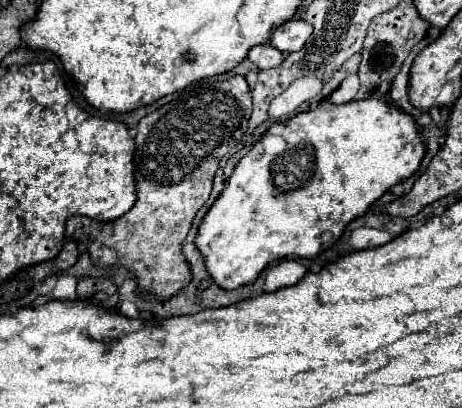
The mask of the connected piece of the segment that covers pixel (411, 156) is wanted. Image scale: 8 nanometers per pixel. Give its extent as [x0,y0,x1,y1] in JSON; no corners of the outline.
[195,94,425,290]

